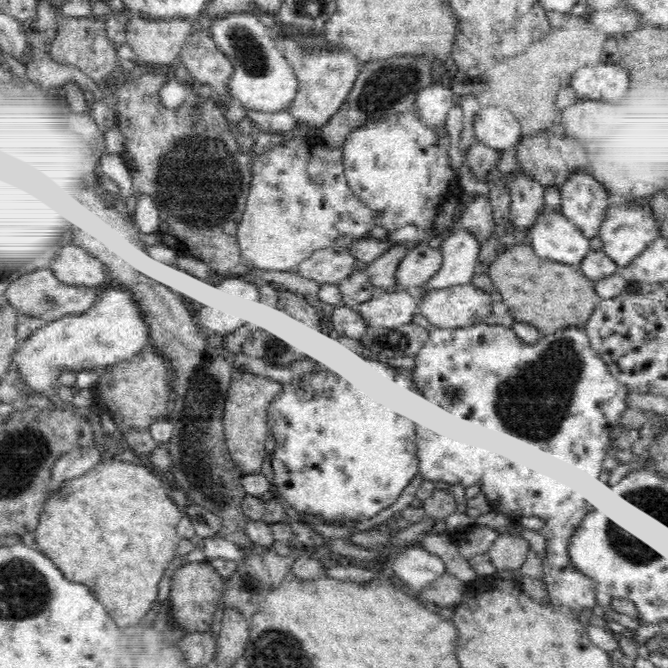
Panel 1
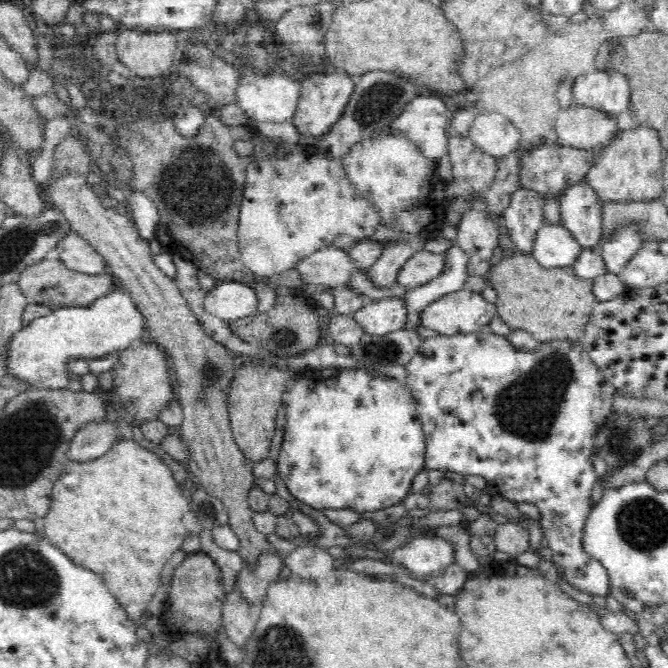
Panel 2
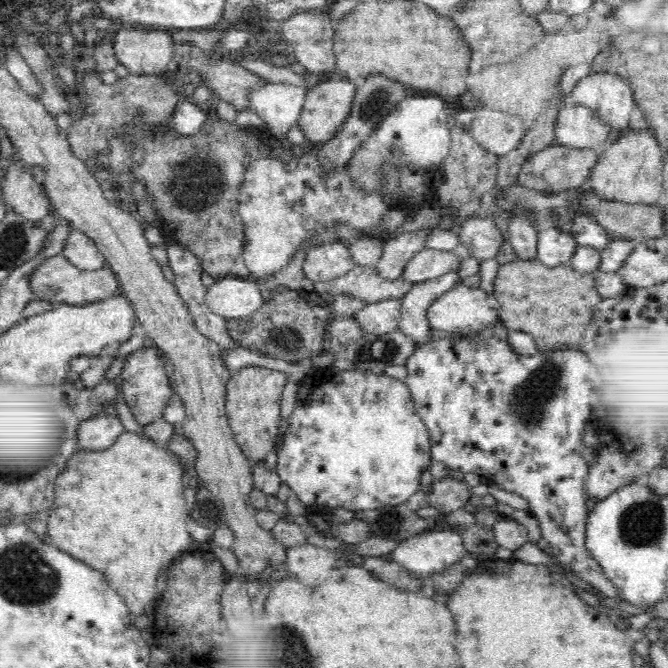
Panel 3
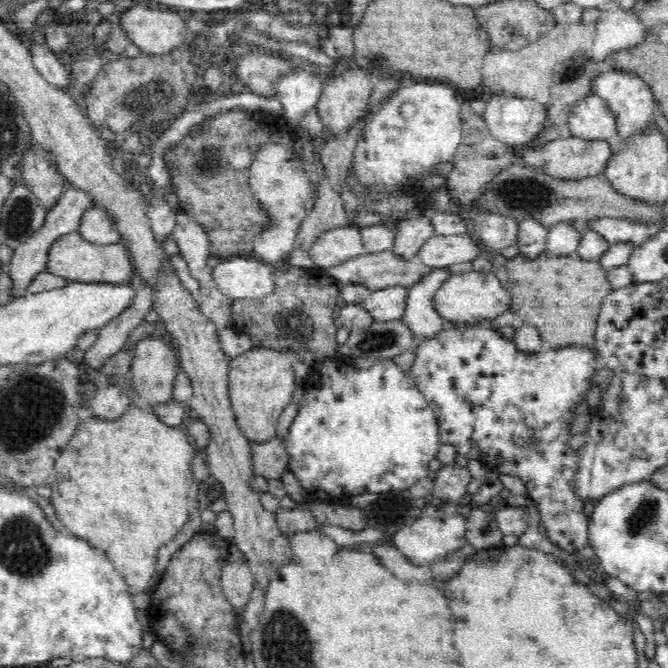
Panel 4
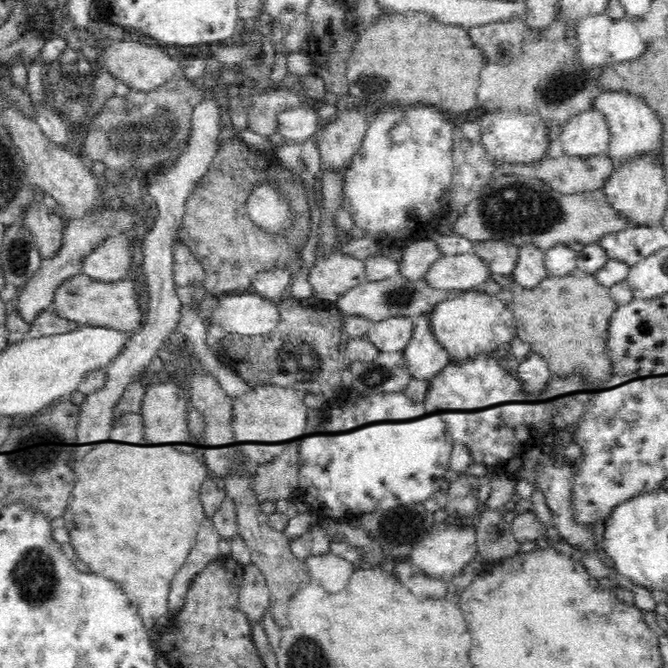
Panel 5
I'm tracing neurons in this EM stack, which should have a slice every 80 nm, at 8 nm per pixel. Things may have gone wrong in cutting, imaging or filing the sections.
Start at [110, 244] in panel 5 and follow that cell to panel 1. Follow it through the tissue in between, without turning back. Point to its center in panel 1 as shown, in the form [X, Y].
[72, 265]

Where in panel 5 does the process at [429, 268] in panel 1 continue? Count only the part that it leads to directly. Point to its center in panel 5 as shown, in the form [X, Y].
[463, 271]

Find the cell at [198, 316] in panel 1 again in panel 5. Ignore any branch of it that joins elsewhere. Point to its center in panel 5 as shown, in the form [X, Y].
[240, 314]

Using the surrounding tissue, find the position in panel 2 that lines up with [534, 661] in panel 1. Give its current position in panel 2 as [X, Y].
[540, 650]

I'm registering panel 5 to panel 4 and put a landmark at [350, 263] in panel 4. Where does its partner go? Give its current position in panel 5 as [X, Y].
[352, 295]

